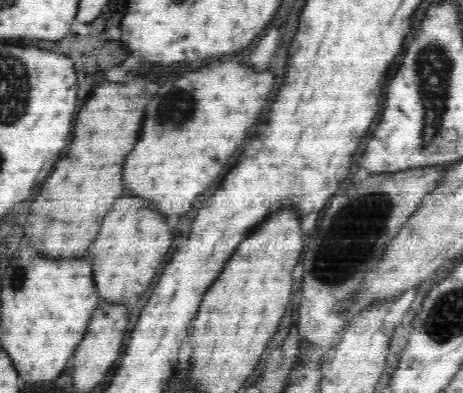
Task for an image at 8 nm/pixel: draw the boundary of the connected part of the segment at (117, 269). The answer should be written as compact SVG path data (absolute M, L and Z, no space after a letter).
M124 196L116 200L104 218L100 234L92 244L92 268L96 268L96 284L100 284L102 300L126 301L148 290L172 242L172 234L156 208L160 210L154 201Z

